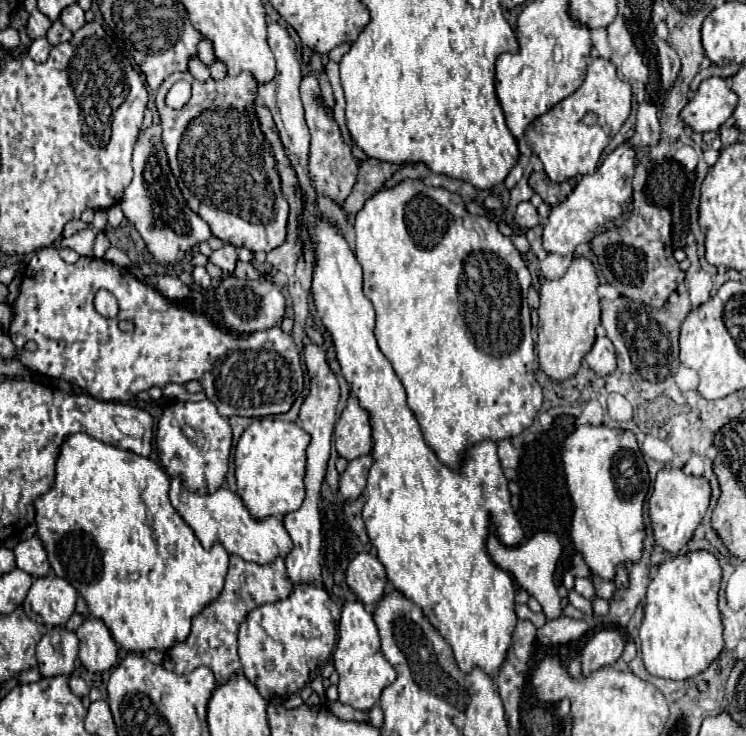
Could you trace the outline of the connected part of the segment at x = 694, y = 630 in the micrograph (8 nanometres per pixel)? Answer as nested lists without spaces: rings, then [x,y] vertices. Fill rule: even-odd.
[[[692,551],[686,555],[678,555],[668,559],[658,567],[656,577],[648,585],[646,605],[644,605],[644,619],[640,627],[640,643],[642,643],[642,659],[650,675],[684,681],[696,677],[698,673],[706,671],[710,663],[720,655],[724,641],[722,641],[722,619],[718,611],[718,589],[720,589],[722,571],[718,559],[708,551]]]

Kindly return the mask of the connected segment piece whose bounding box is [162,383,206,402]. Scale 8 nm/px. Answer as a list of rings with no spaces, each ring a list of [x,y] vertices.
[[[171,383],[170,385],[166,385],[166,387],[162,390],[163,395],[168,397],[171,400],[175,401],[201,401],[205,399],[205,394],[201,391],[195,394],[190,394],[186,391],[185,387],[182,385],[178,385],[176,383]]]

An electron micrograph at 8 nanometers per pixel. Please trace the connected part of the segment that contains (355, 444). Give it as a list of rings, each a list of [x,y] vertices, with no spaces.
[[[350,395],[340,419],[334,425],[334,443],[340,457],[352,461],[372,451],[368,413],[360,409],[358,399]]]

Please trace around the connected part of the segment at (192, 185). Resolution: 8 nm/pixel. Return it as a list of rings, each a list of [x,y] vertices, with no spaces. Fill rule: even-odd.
[[[174,73],[156,91],[156,107],[164,129],[162,141],[166,145],[172,173],[176,175],[190,209],[192,211],[198,209],[196,213],[210,225],[212,235],[222,239],[224,243],[232,243],[234,247],[246,247],[252,253],[256,251],[268,253],[284,243],[288,203],[280,191],[280,177],[274,169],[276,161],[270,155],[270,147],[252,111],[254,99],[256,99],[256,81],[248,73],[240,73],[238,77],[226,77],[224,81],[208,79],[206,83],[196,81],[190,73]],[[180,79],[192,85],[192,97],[184,109],[174,111],[164,105],[164,97],[168,89]]]

